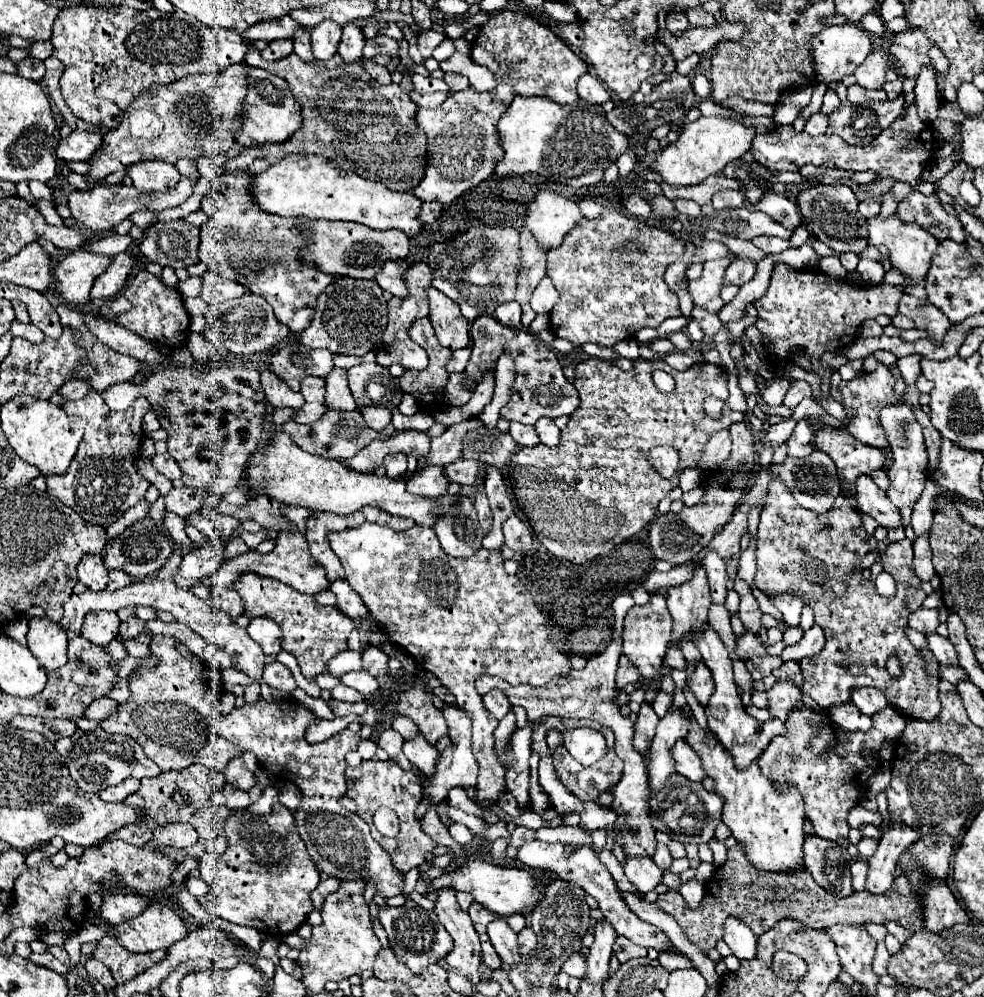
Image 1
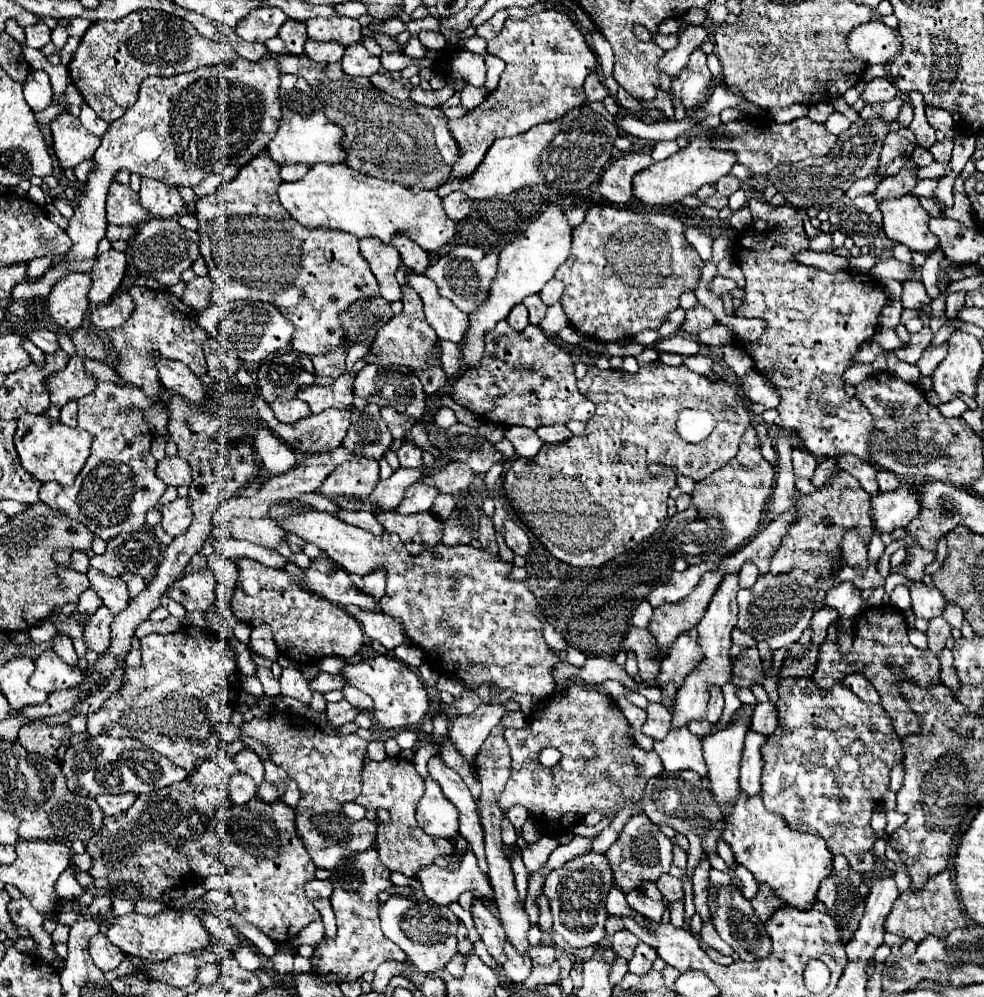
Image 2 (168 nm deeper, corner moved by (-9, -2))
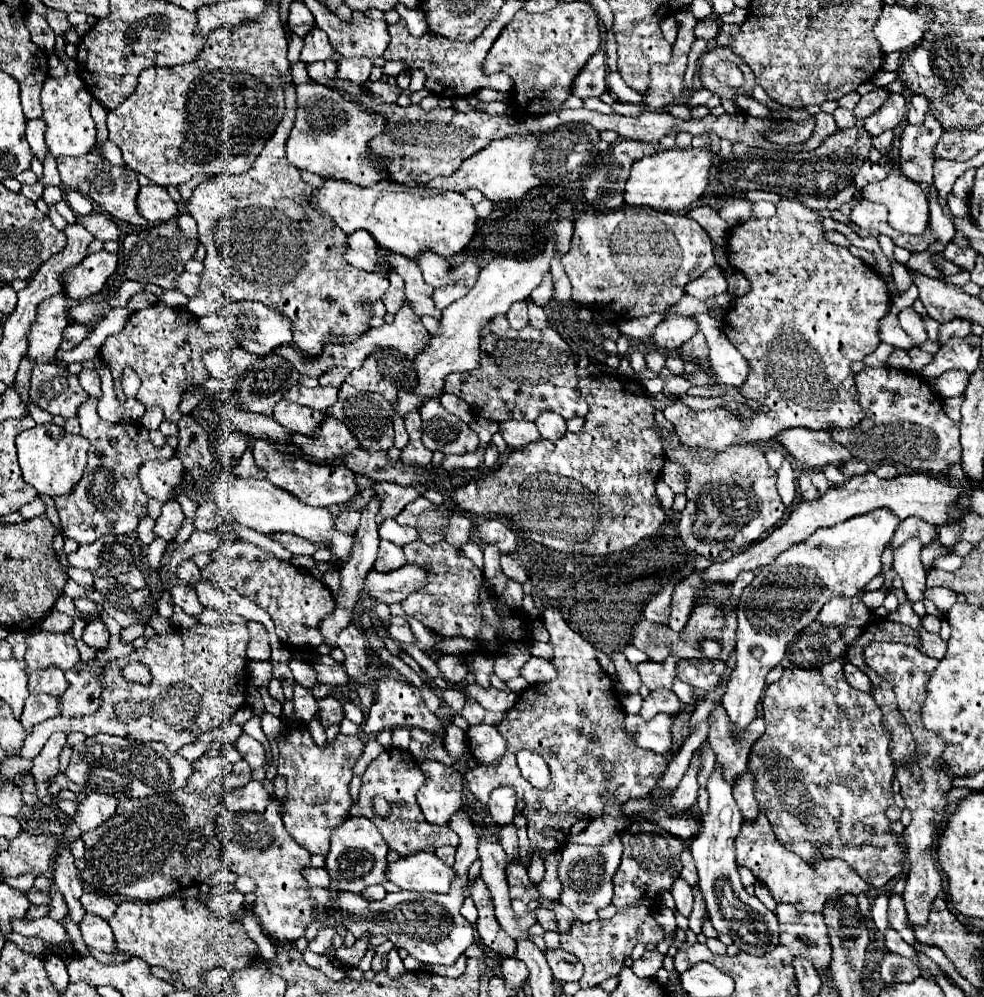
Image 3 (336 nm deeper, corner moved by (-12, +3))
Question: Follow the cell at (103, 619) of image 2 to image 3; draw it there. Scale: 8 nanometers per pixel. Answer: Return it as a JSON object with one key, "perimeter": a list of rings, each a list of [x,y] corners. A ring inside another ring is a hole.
{"perimeter":[[[94,620],[94,622],[88,622],[86,628],[84,628],[84,634],[82,634],[82,640],[94,648],[94,650],[104,650],[108,646],[108,628],[104,622],[100,620]]]}

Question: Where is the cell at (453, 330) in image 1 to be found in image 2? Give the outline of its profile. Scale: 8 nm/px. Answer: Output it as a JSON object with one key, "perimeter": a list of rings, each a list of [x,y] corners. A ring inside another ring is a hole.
{"perimeter":[[[409,273],[407,283],[421,295],[427,323],[435,329],[437,337],[461,345],[469,327],[467,313],[459,311],[453,301],[441,297],[435,283],[425,275]]]}

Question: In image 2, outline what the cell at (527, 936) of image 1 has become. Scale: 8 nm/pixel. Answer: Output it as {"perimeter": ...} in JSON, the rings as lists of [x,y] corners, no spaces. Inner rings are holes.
{"perimeter":[[[537,945],[537,947],[531,947],[529,949],[529,957],[531,957],[531,961],[537,965],[551,965],[555,959],[557,959],[557,955],[555,955],[555,949],[553,947],[541,947],[541,945]]]}

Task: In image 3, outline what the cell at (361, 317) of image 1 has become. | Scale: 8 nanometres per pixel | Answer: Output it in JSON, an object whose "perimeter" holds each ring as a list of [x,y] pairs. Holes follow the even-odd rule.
{"perimeter":[[[332,368],[326,374],[322,374],[318,378],[318,382],[320,382],[320,386],[336,386],[338,388],[346,380],[348,374],[350,374],[350,370],[346,370],[346,368]]]}

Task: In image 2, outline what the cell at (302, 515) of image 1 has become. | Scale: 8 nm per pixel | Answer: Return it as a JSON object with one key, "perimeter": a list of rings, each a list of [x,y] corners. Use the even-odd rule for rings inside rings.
{"perimeter":[[[337,511],[335,517],[341,519],[341,521],[345,521],[345,523],[363,527],[363,529],[371,531],[373,535],[381,535],[381,533],[385,533],[383,527],[375,521],[375,515],[373,515],[373,513],[365,513],[365,511]]]}

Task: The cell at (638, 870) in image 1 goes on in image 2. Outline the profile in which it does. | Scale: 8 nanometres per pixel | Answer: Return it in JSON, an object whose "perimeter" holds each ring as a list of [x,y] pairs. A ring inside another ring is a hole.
{"perimeter":[[[661,875],[661,877],[655,881],[655,885],[657,885],[657,889],[663,893],[663,897],[665,897],[669,903],[683,899],[683,883],[681,883],[681,879],[671,877],[671,875]]]}

